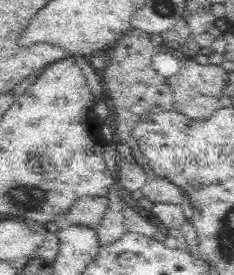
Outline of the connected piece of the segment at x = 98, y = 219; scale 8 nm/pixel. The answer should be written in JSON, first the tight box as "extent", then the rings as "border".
{"extent":[63,196,110,229],"border":[[[107,196],[82,198],[63,217],[72,225],[84,225],[96,229],[104,220],[110,200]]]}

